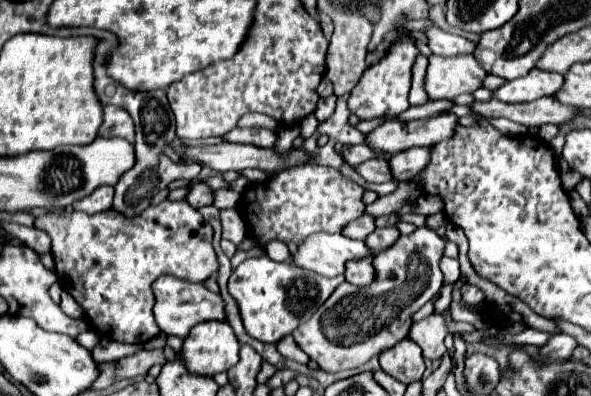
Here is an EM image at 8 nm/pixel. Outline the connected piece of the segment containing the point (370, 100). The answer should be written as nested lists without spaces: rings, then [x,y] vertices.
[[[399,25],[397,31],[399,31],[399,37],[389,47],[387,55],[379,63],[367,67],[367,73],[363,73],[363,77],[359,79],[359,83],[355,85],[355,89],[349,95],[349,109],[359,119],[375,119],[375,117],[383,117],[383,115],[397,117],[399,113],[409,109],[407,97],[409,97],[409,89],[411,89],[411,69],[421,51],[417,49],[415,39],[403,29],[403,25]]]

